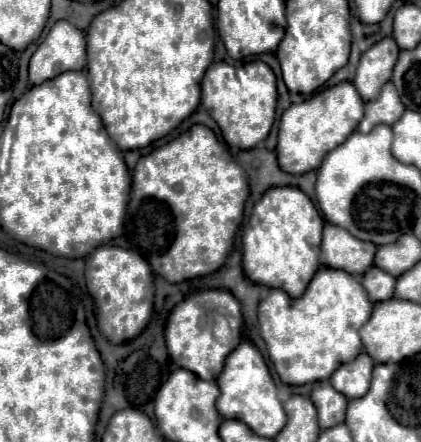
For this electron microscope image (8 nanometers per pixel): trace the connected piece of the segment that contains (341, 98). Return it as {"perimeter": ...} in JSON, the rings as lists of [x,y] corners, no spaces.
{"perimeter":[[[340,82],[336,86],[330,86],[314,98],[304,100],[300,104],[292,104],[288,110],[284,110],[280,120],[280,132],[278,132],[278,164],[288,174],[304,174],[310,170],[316,170],[328,154],[328,150],[334,150],[352,134],[358,126],[358,122],[364,116],[364,102],[352,82]]]}

